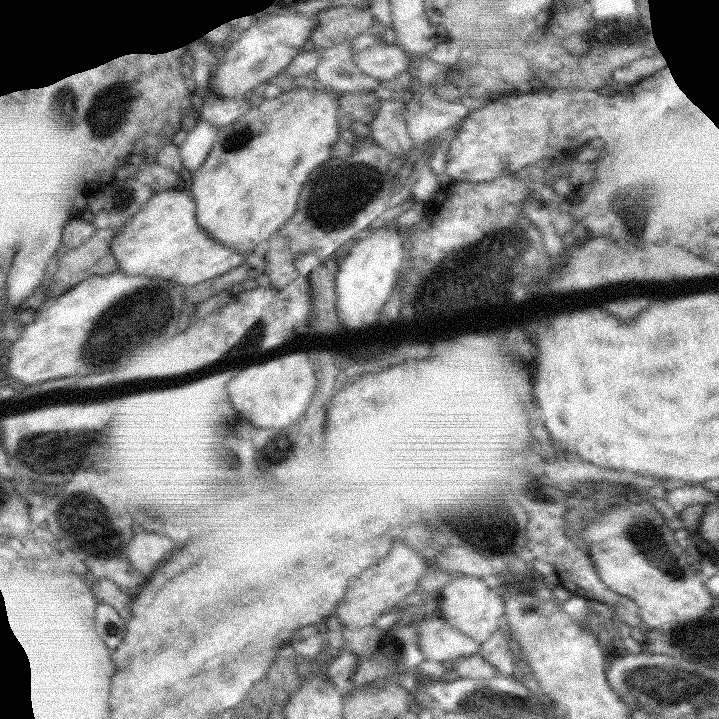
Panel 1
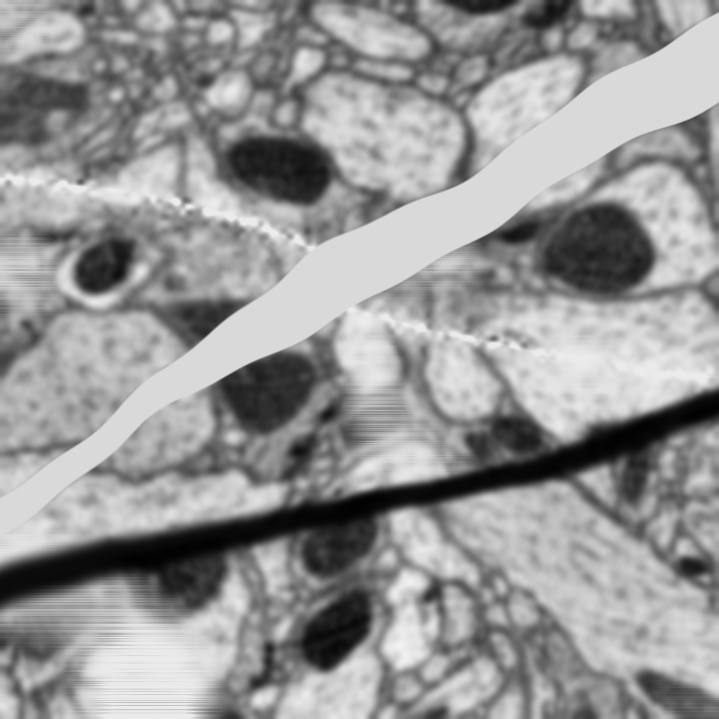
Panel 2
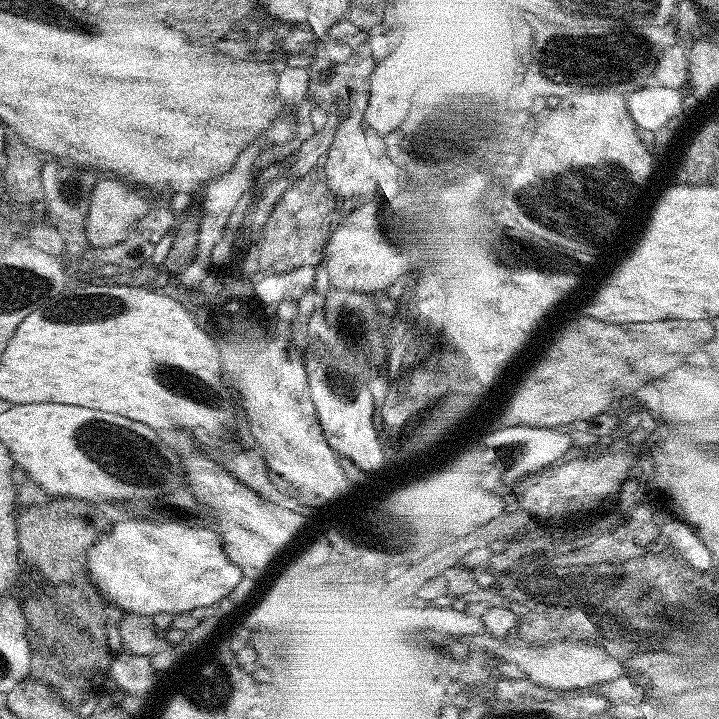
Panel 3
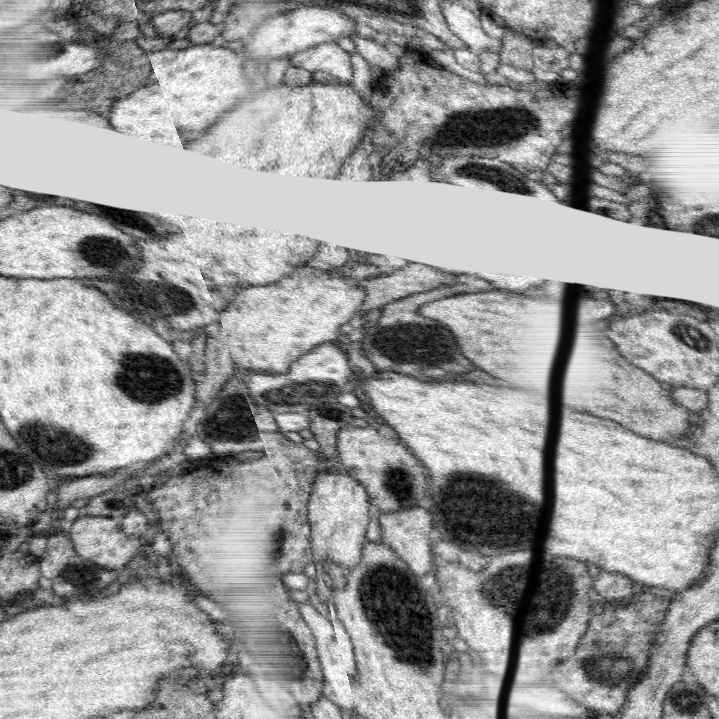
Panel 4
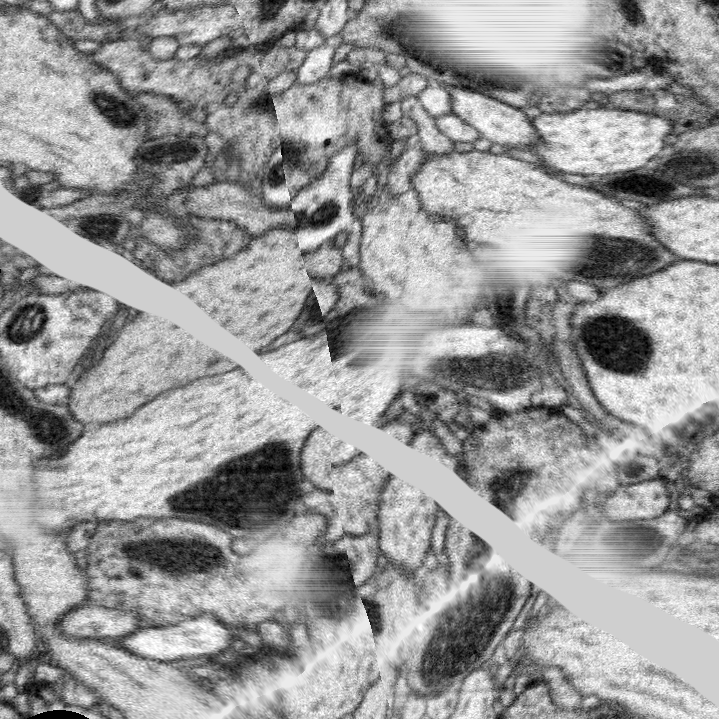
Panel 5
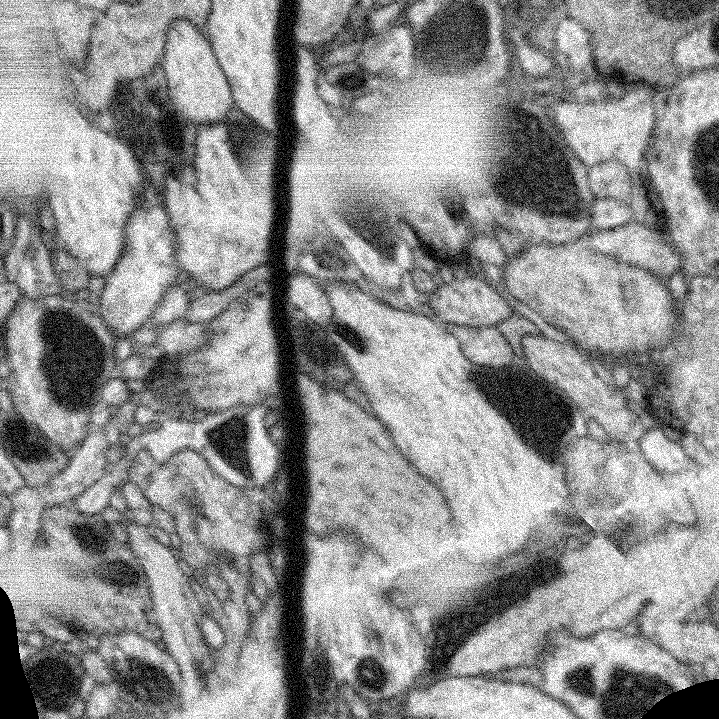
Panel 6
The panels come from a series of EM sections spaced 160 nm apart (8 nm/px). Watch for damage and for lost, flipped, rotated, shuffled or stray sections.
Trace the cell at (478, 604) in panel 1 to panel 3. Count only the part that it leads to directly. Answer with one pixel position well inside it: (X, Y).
(392, 89)

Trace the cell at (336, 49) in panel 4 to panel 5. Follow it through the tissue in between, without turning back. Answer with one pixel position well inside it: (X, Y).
(454, 129)

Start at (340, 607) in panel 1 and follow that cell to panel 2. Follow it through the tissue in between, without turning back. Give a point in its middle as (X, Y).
(423, 544)

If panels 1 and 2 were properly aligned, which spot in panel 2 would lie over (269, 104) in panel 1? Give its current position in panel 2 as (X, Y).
(329, 49)

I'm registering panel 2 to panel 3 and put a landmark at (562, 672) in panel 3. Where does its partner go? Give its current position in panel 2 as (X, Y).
(82, 12)

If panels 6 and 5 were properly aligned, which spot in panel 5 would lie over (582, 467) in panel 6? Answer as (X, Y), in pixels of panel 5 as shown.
(190, 533)

